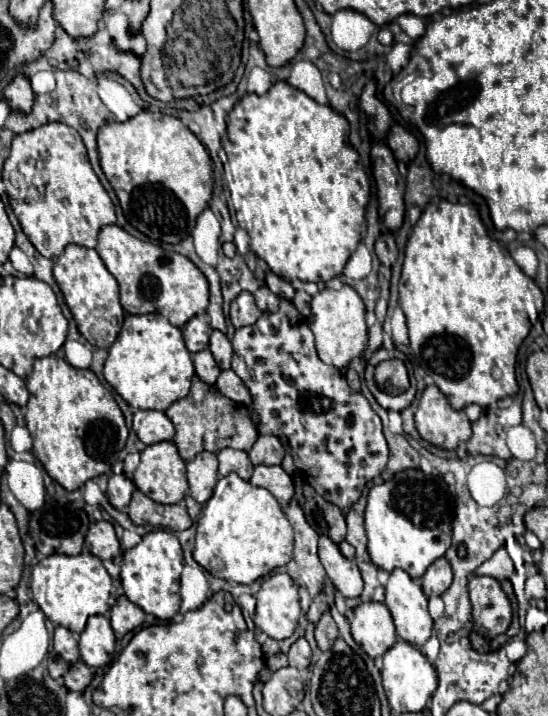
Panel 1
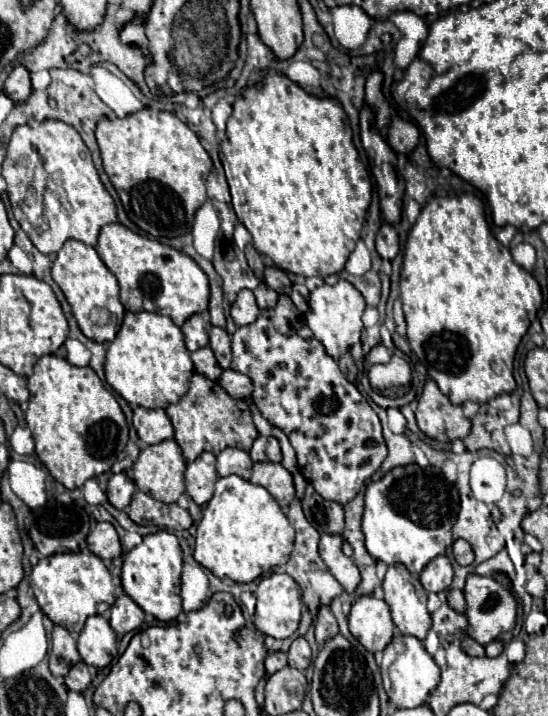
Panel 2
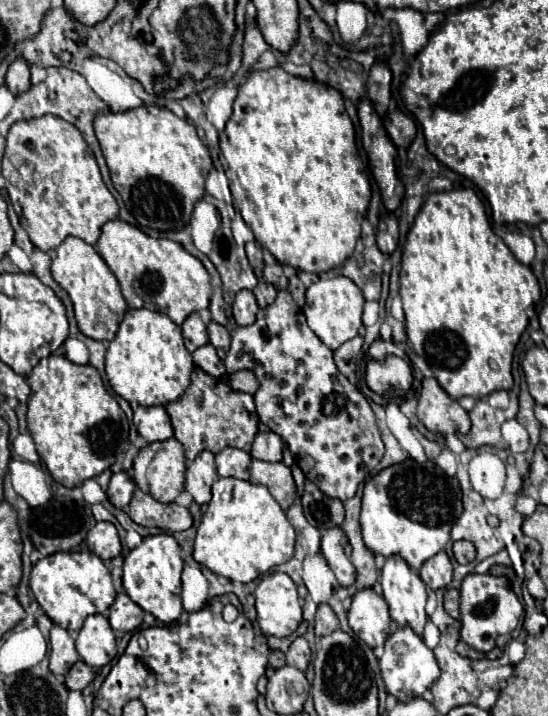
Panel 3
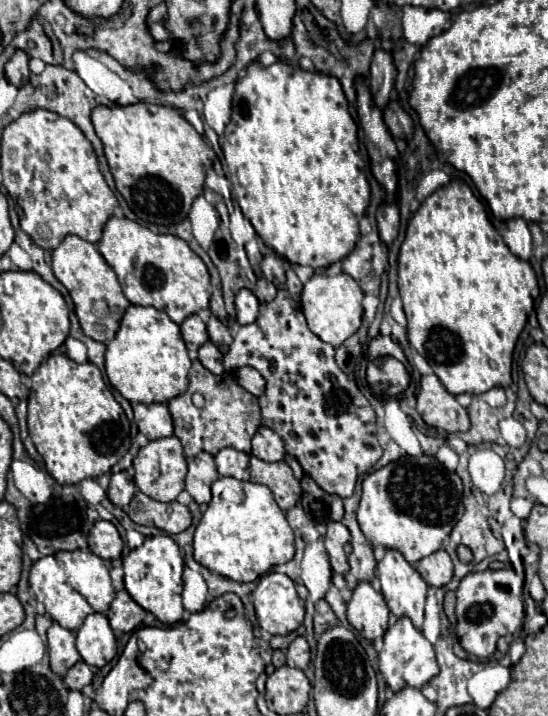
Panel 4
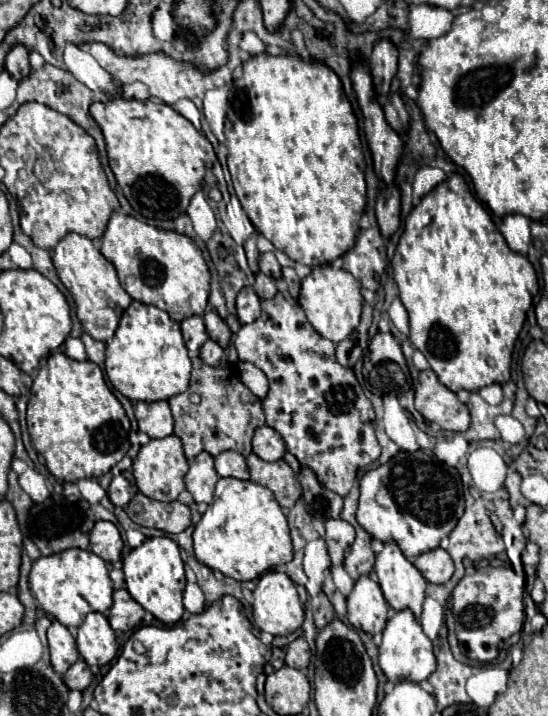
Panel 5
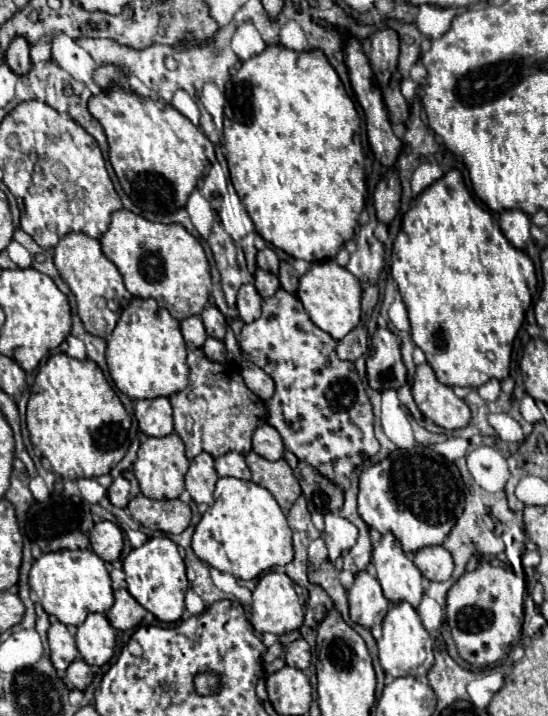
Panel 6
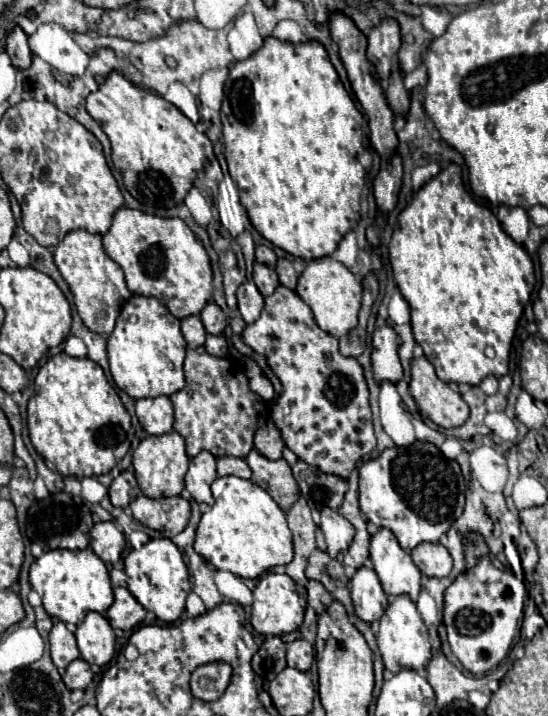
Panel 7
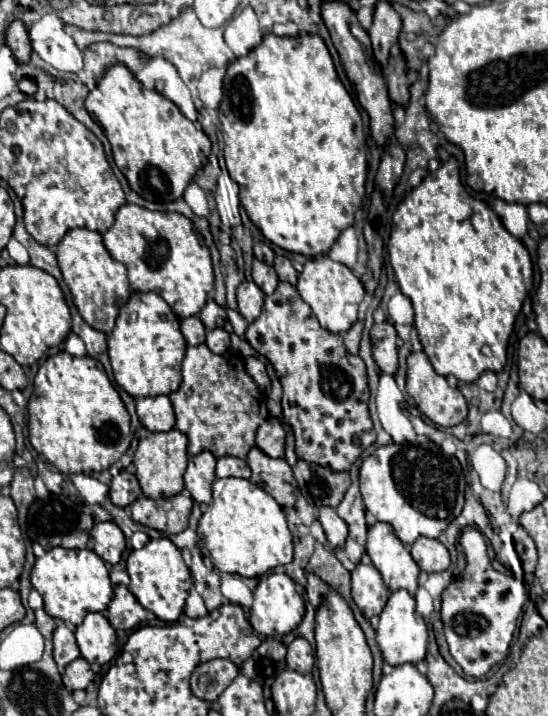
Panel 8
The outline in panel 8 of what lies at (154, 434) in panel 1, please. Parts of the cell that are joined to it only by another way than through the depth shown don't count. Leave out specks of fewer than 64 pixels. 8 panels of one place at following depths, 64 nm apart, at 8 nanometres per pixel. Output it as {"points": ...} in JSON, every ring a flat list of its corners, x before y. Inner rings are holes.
{"points":[[168,396,138,398,136,414,150,432,168,432,174,428,174,410]]}

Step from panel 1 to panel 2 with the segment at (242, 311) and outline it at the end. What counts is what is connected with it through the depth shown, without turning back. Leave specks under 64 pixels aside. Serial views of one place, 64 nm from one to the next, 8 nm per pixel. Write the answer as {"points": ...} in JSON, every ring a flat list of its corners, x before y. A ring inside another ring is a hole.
{"points":[[242,290,238,294,238,298,236,298,236,302,232,304,230,314,232,314,232,320,234,320,236,326,252,324,258,318,258,314,260,314,260,308,256,304,254,294,250,290]]}

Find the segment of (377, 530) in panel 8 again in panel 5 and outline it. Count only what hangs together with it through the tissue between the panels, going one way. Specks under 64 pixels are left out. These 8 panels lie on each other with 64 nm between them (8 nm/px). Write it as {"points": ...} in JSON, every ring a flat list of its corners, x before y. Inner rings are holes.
{"points":[[384,544,384,550,376,556,374,570,386,602,396,612,410,610,416,618,420,618,426,598,426,580,396,544]]}

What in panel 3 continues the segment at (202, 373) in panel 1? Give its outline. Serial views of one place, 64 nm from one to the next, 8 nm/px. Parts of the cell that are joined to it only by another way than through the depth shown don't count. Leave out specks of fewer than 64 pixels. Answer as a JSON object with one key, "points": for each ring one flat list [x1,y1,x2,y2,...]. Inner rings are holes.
{"points":[[212,344,200,346,196,352,192,352,192,358,194,358,194,364,198,368,202,368,206,374,210,374,212,378,220,378,220,376,226,374,226,368,220,362,220,358,218,358,216,350,212,348]]}

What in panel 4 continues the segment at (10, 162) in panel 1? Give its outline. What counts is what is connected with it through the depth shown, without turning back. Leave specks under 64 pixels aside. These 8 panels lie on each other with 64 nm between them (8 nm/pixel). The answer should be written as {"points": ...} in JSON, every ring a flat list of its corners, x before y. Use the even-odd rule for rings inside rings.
{"points":[[48,110,26,112,4,128,2,176,8,194,22,208,22,218,20,218,22,230,44,250,54,250,68,234,76,234,96,244,102,236,104,224,108,222,108,218,114,214,114,208,118,206,114,192,108,188,104,176,100,174,92,144,84,138,82,130,76,124,72,124,68,118,56,112,48,112]]}

